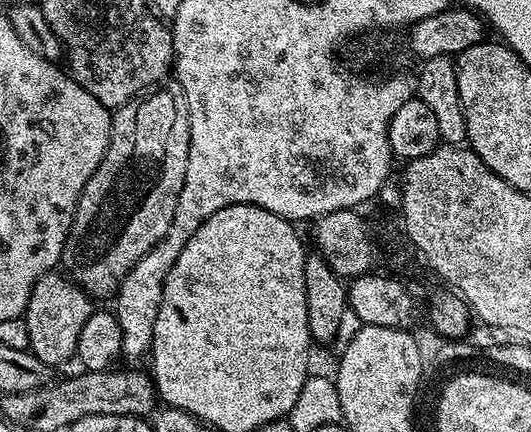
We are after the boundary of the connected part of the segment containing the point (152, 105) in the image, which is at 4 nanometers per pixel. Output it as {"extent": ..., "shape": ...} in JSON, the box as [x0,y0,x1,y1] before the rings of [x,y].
{"extent":[61,88,189,299],"shape":[[[165,88],[128,101],[112,114],[113,133],[109,137],[107,151],[99,167],[95,167],[95,175],[87,179],[83,195],[79,195],[61,265],[64,272],[94,299],[112,298],[121,280],[151,251],[151,247],[159,243],[159,239],[163,239],[163,235],[167,235],[167,227],[171,227],[171,219],[179,203],[179,191],[183,191],[183,179],[187,179],[189,112],[185,96]]]}

